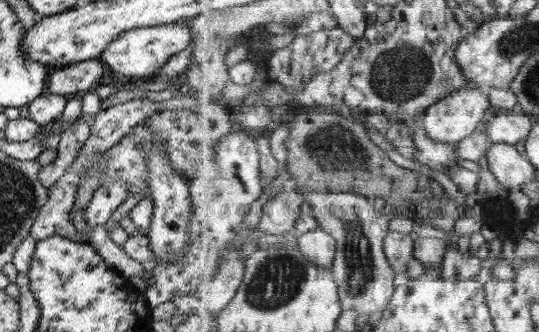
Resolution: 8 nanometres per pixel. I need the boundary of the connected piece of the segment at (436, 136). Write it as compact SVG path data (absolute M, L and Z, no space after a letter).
M464 87L459 93L450 95L448 99L442 99L435 106L431 106L421 116L423 127L426 129L428 137L435 140L436 143L446 143L448 145L457 145L462 139L468 137L478 123L484 120L484 117L490 112L491 100L480 87Z

